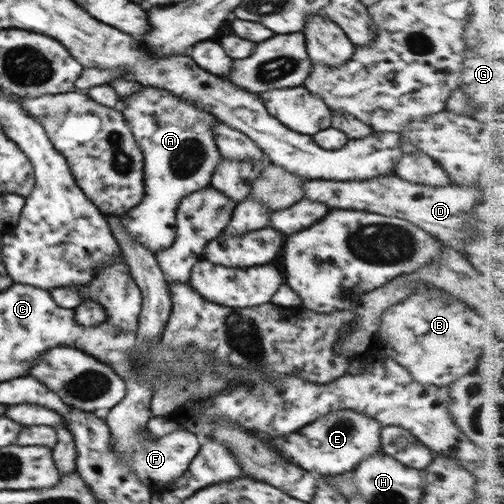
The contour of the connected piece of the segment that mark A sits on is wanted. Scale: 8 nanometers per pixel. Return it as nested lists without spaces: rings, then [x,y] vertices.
[[[143,86],[142,90],[128,97],[127,105],[121,110],[124,118],[131,126],[132,134],[143,154],[143,177],[145,193],[140,204],[133,206],[126,214],[120,216],[124,230],[135,242],[145,246],[154,254],[170,248],[176,238],[176,211],[180,201],[189,194],[210,186],[211,178],[216,165],[222,160],[217,149],[213,128],[220,123],[219,120],[185,103],[179,96],[163,88]]]

